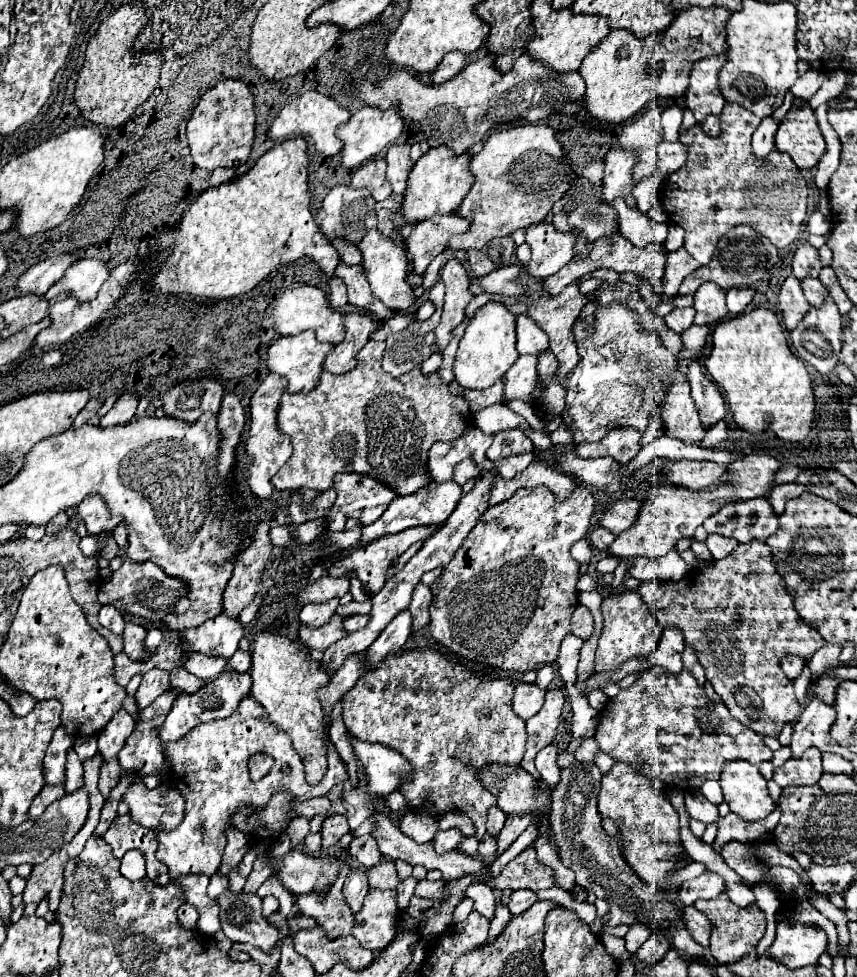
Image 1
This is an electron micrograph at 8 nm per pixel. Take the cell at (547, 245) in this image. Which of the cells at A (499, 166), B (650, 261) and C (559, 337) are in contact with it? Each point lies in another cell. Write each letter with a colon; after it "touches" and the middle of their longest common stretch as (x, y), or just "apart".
A: touches (535, 224)
B: touches (560, 268)
C: touches (534, 276)

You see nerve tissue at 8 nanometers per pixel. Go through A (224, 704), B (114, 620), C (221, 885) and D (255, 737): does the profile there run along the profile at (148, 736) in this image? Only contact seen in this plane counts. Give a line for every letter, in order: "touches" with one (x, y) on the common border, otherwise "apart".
A: touches (165, 717)
B: apart
C: apart
D: touches (165, 760)

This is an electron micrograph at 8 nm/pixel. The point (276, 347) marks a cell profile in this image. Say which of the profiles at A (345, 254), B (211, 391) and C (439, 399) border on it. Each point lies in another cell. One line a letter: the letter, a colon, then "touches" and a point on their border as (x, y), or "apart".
A: apart
B: apart
C: touches (303, 391)

